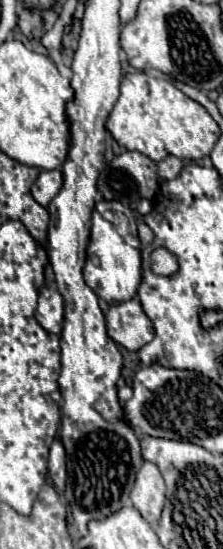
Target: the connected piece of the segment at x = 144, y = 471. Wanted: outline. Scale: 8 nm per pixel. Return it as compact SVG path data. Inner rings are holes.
M144 461L136 475L136 483L130 493L130 499L132 499L134 507L140 511L140 515L152 525L156 525L160 519L160 511L162 511L164 499L166 499L164 491L166 491L166 487L164 487L160 469L154 463Z

